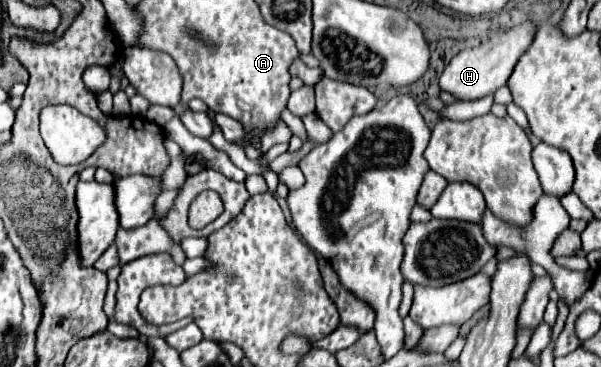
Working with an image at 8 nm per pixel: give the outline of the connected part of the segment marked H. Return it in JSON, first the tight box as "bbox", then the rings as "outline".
{"bbox":[440,24,536,102],"outline":[[[522,24],[518,28],[512,28],[504,34],[494,36],[492,40],[480,44],[478,48],[462,50],[460,54],[456,54],[452,58],[452,62],[446,66],[444,74],[440,76],[440,88],[462,102],[470,102],[470,100],[478,100],[488,94],[494,94],[500,86],[504,86],[508,82],[510,72],[514,70],[518,58],[530,46],[534,32],[536,32],[534,24]]]}

